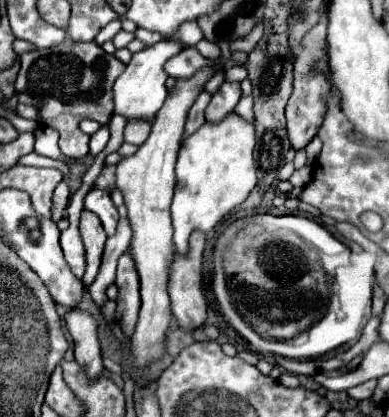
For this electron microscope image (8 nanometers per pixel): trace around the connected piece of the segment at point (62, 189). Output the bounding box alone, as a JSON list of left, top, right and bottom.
[51,181,71,222]

